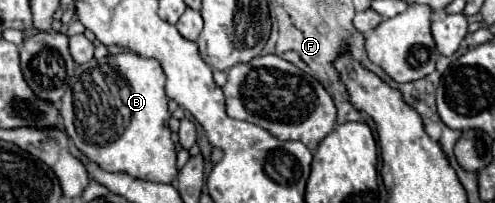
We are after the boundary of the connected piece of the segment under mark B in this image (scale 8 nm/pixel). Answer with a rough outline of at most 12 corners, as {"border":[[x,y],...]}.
{"border":[[155,58],[79,64],[61,98],[105,172],[171,184],[177,152]]}

